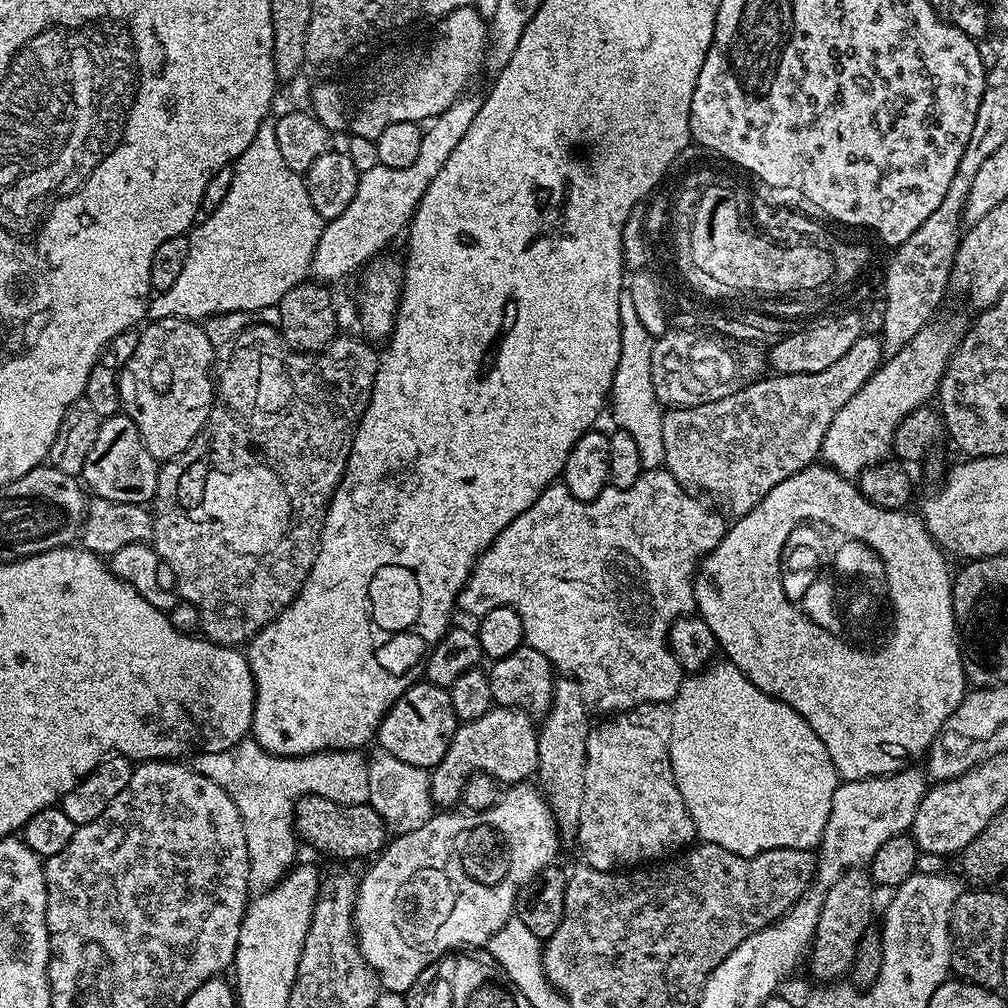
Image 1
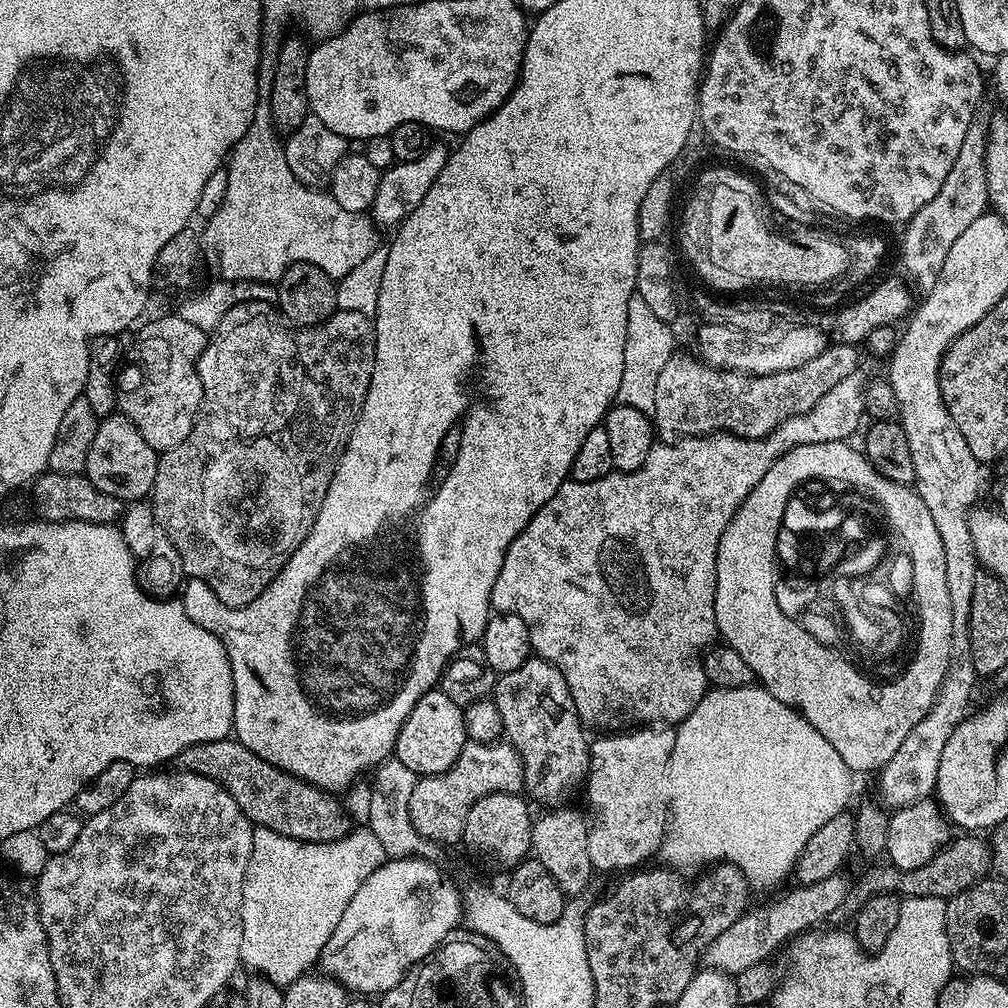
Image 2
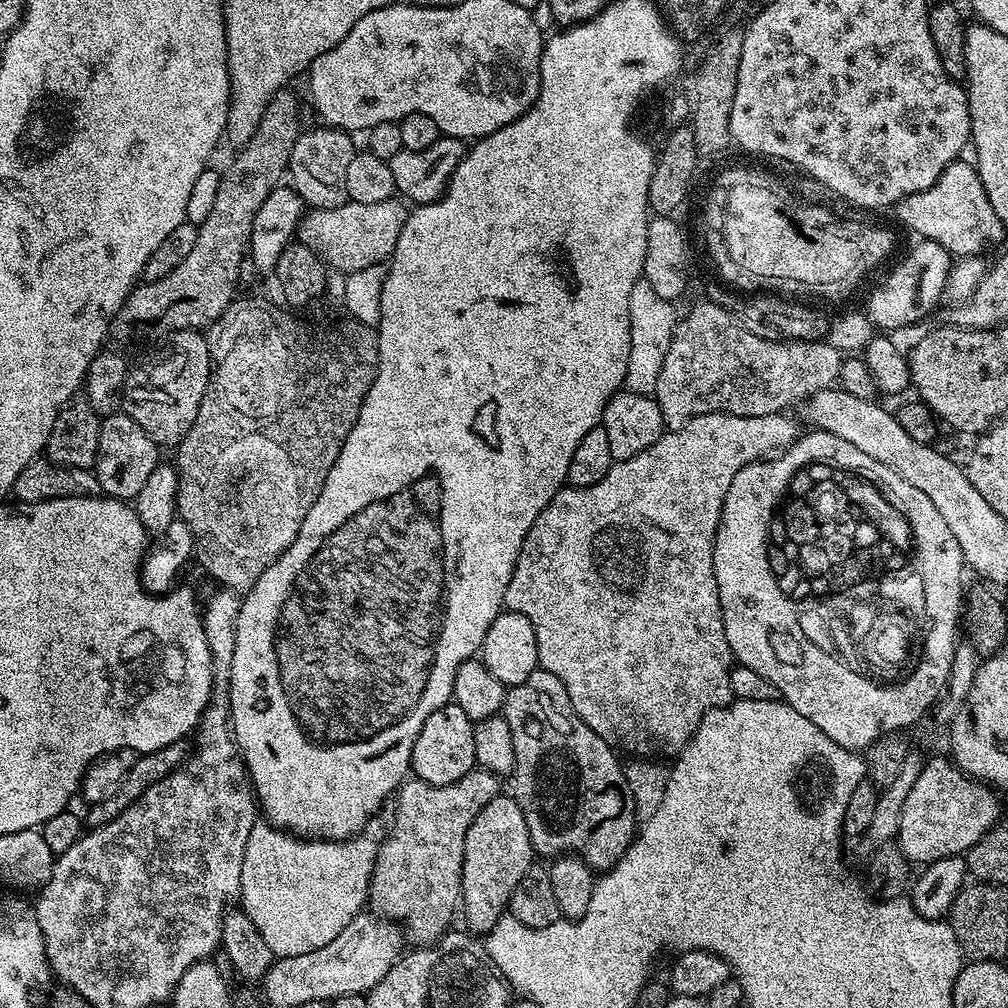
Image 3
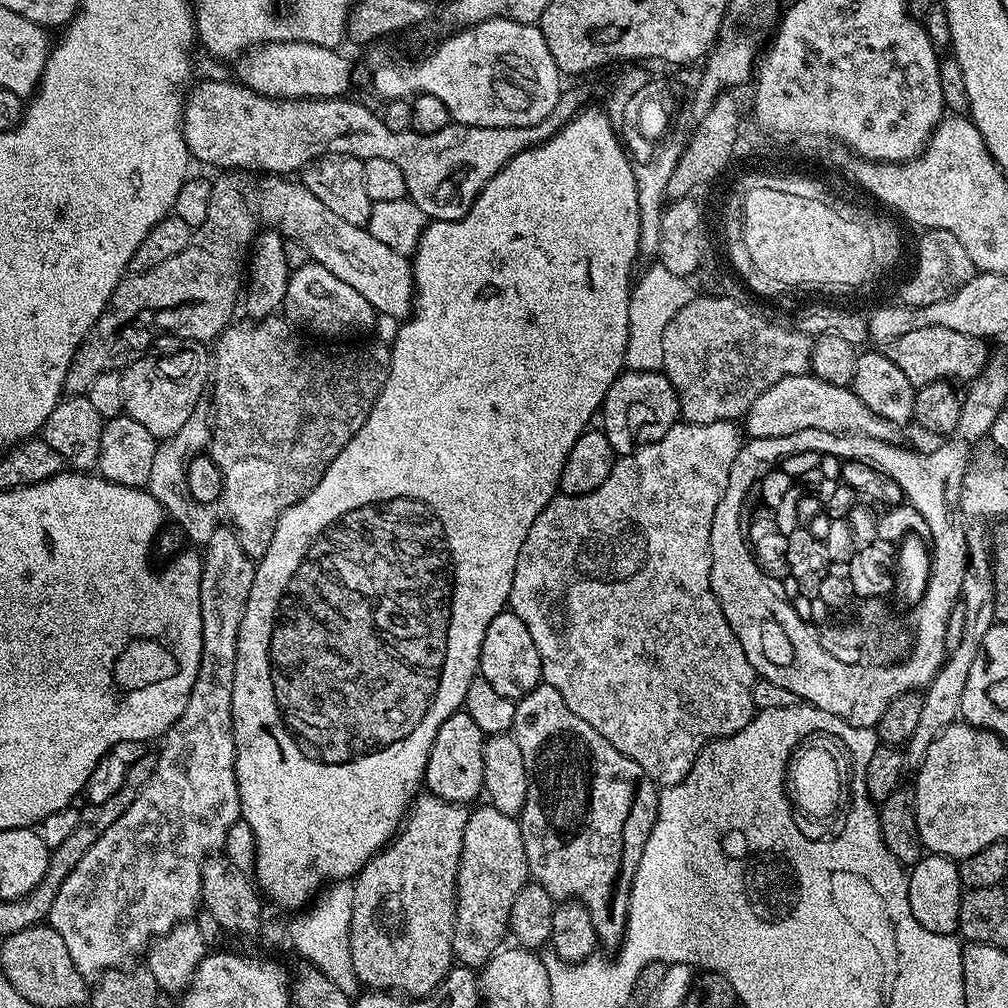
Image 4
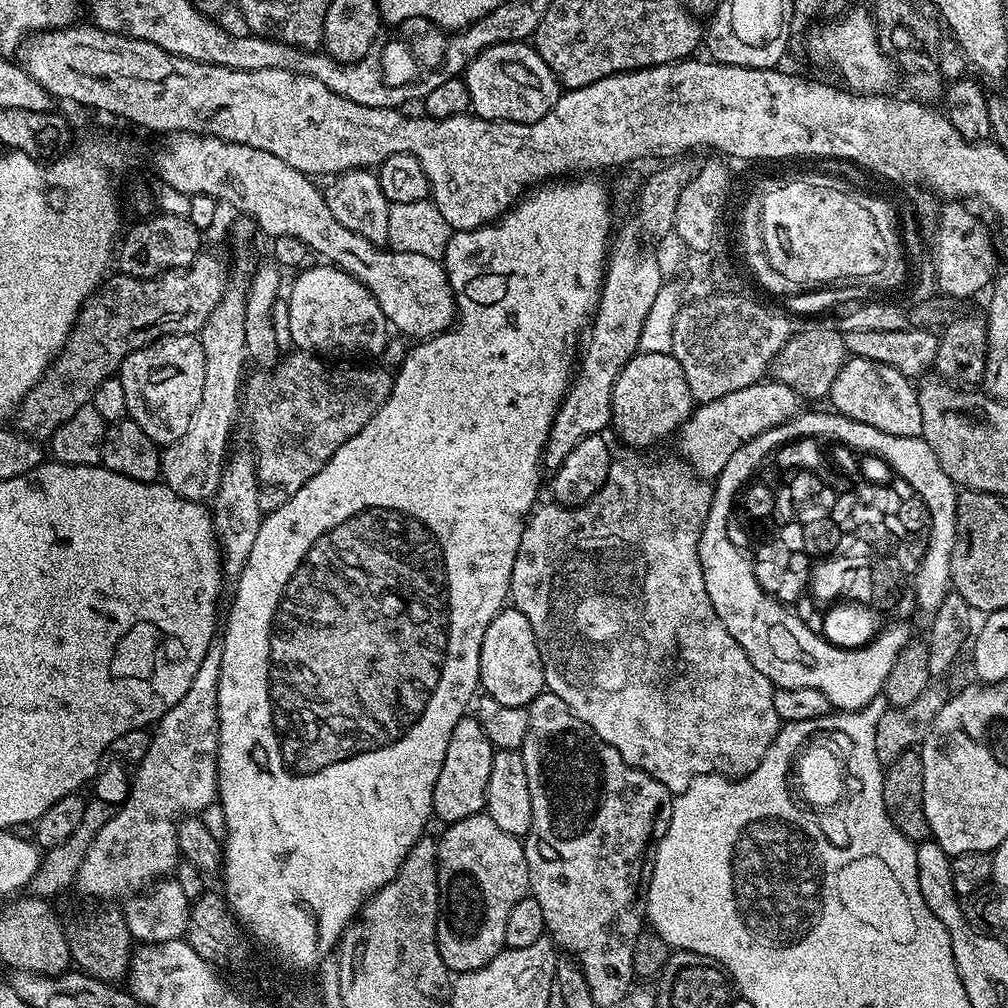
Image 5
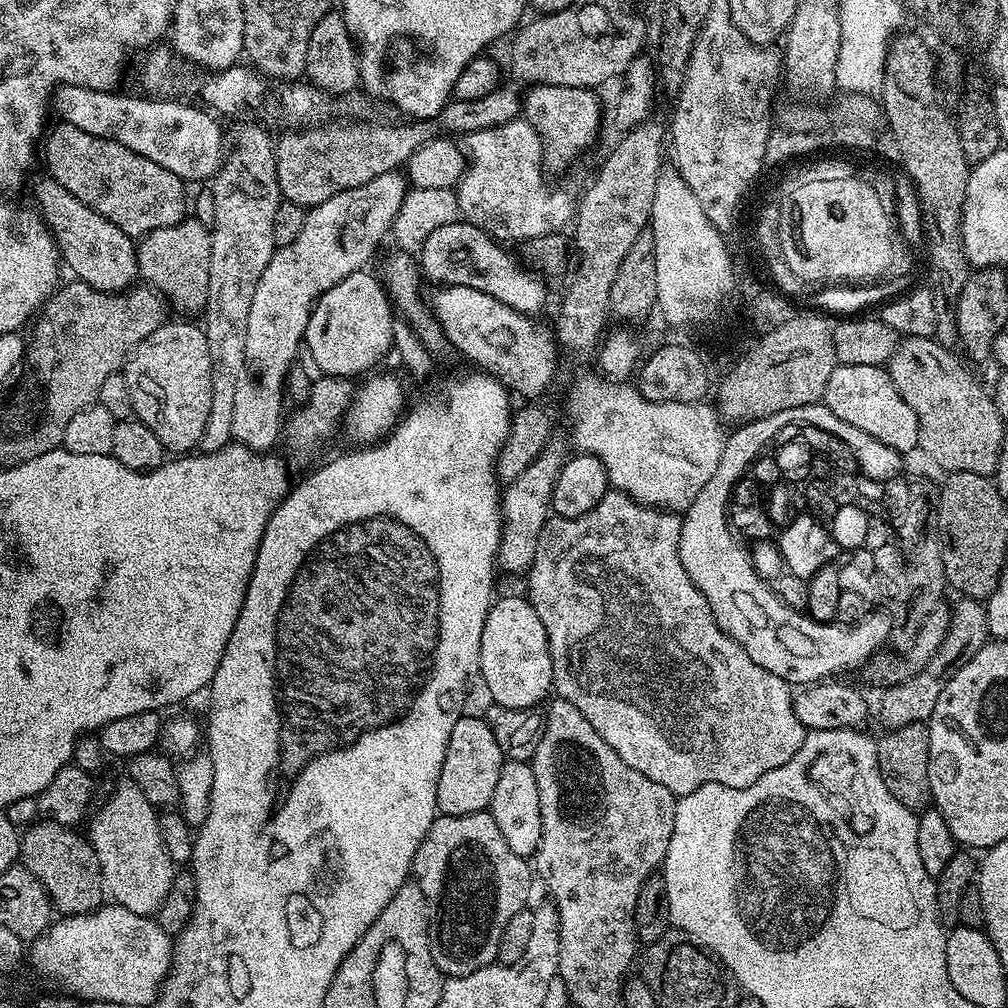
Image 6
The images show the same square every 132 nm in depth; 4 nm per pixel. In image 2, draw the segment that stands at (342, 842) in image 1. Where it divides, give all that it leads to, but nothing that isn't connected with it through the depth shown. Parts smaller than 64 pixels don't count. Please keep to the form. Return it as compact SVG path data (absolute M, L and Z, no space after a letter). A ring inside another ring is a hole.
M235 738L218 742L198 742L198 746L190 746L186 750L182 750L182 754L176 756L174 764L177 769L202 774L206 778L218 782L231 794L234 802L238 802L242 814L246 814L246 818L251 820L253 825L269 828L278 834L286 834L286 838L298 838L304 842L325 844L347 836L354 827L354 821L349 816L347 807L341 801L339 804L336 801L339 799L333 793L325 792L323 788L308 784L297 776L291 776L288 772L284 772L278 766L258 758L258 754L254 754L254 750L250 750Z

